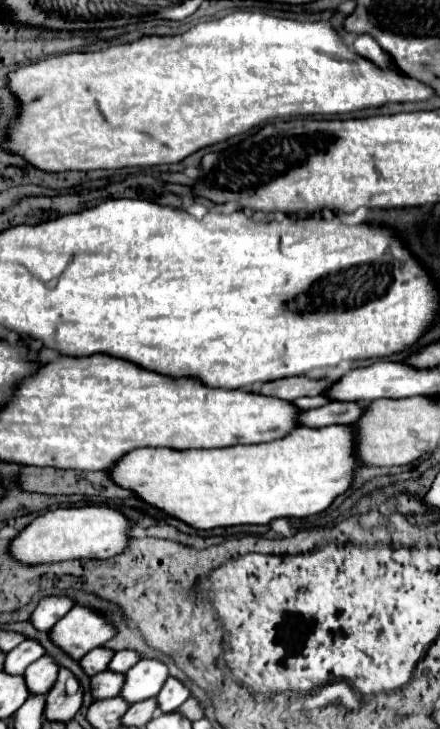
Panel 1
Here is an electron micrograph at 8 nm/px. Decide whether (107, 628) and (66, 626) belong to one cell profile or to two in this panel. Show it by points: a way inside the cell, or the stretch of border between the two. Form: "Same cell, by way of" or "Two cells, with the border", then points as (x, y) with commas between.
Same cell, by way of (90, 638)

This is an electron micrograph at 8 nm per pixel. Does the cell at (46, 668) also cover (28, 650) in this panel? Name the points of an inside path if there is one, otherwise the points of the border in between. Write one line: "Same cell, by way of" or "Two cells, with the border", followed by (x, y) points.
Two cells, with the border (24, 676), (27, 667), (30, 667), (31, 663), (34, 663), (37, 659), (40, 659), (45, 654)

